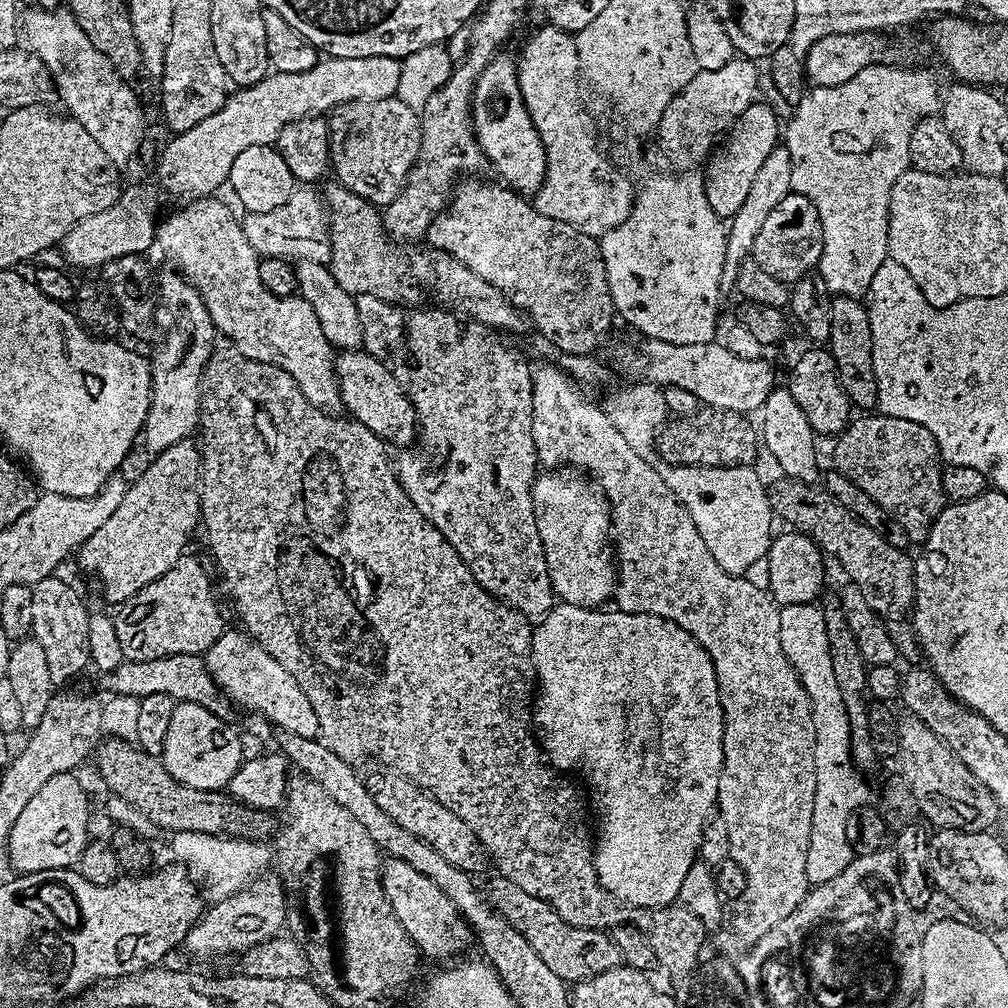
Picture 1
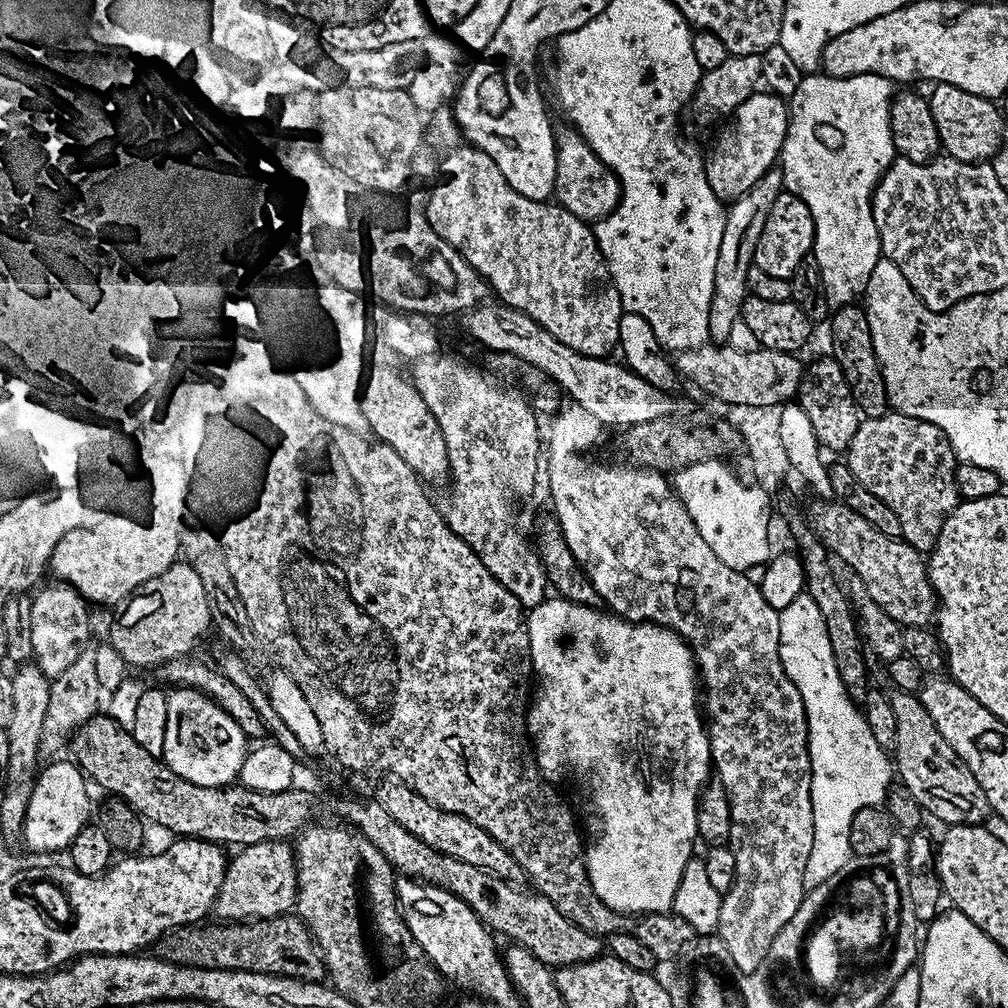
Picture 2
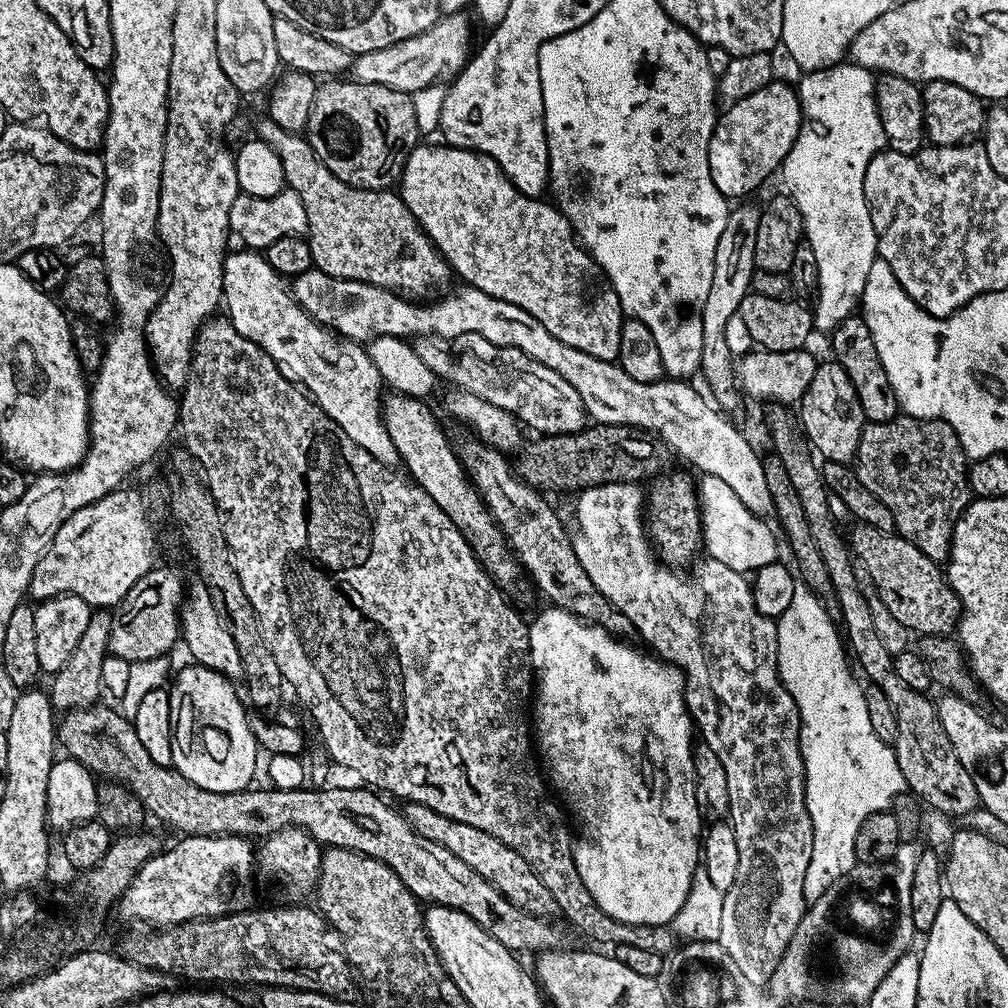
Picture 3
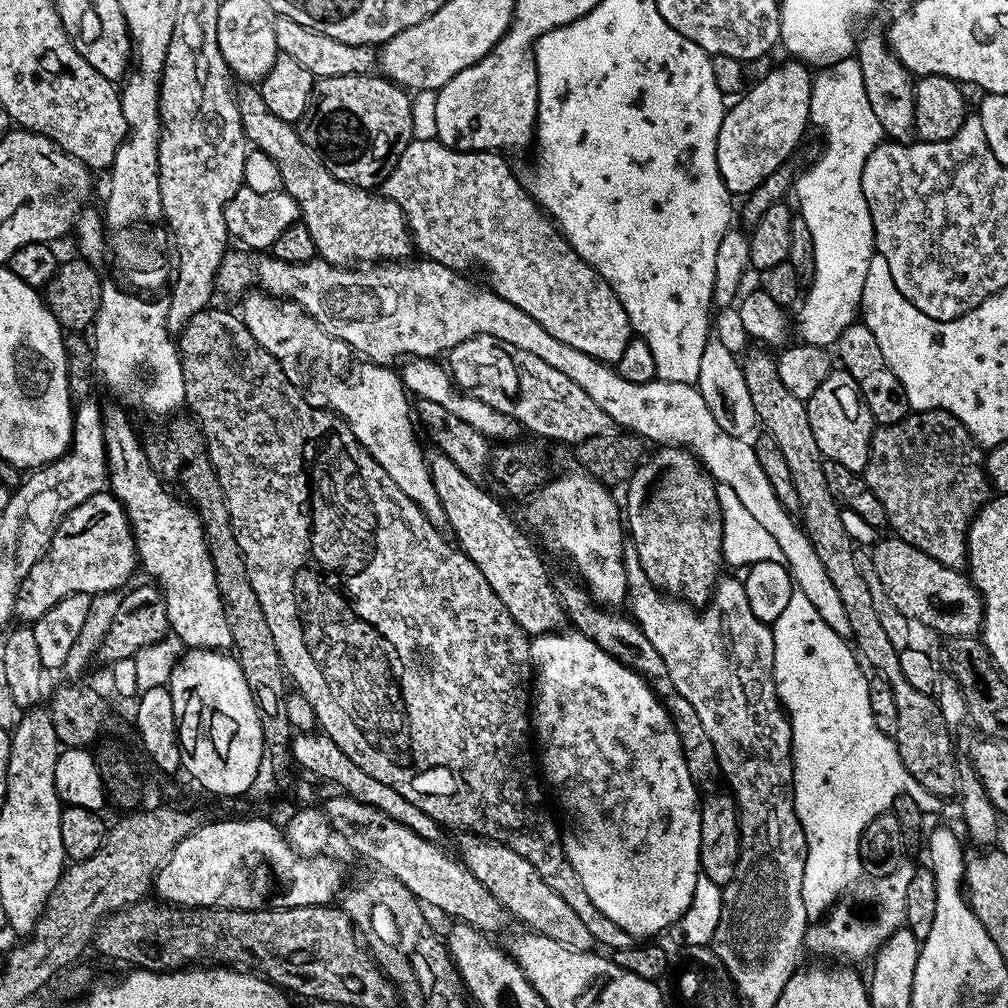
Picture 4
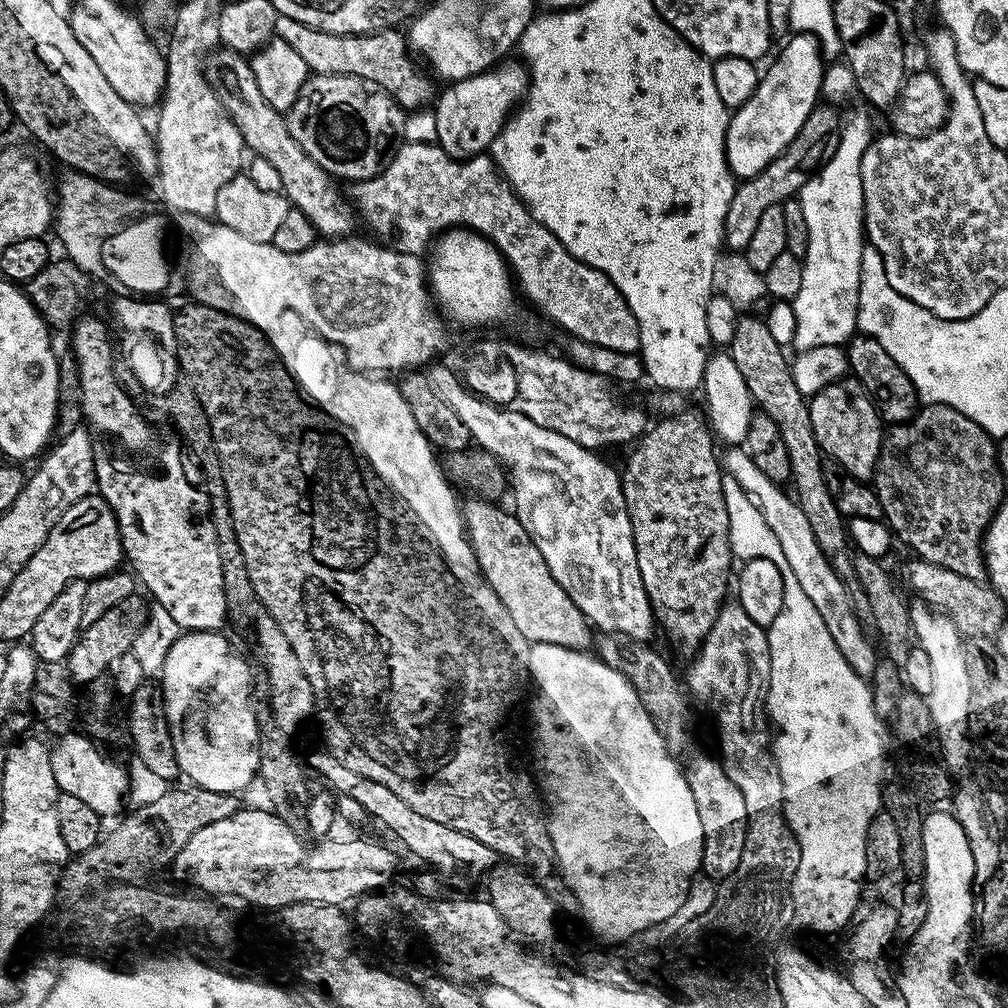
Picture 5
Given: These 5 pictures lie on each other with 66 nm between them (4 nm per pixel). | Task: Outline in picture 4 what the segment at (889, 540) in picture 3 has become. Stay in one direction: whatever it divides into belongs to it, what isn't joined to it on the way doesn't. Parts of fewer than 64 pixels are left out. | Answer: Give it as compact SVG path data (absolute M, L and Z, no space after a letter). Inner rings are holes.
M897 538L880 540L872 552L875 583L884 591L883 599L910 622L925 624L945 638L976 636L984 626L984 600L969 577L955 567L930 558L922 550Z

